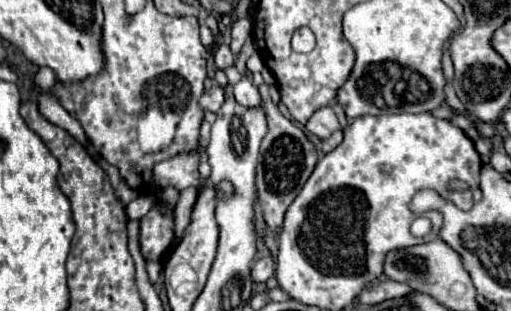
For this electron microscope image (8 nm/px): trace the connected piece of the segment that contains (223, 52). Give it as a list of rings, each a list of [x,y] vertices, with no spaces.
[[[220,44],[220,46],[214,50],[214,60],[216,60],[216,66],[218,66],[220,70],[234,66],[234,54],[232,54],[230,46],[228,46],[228,44]]]

